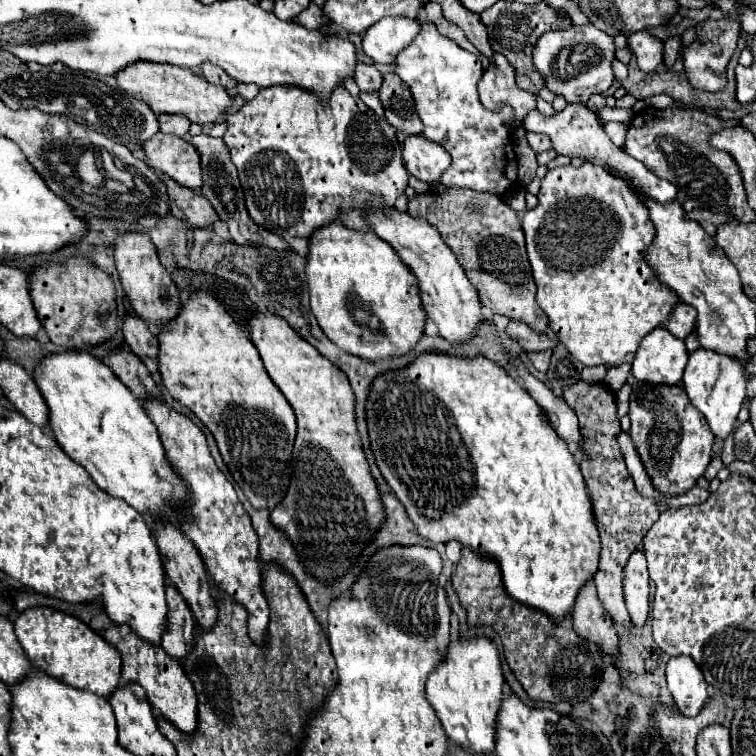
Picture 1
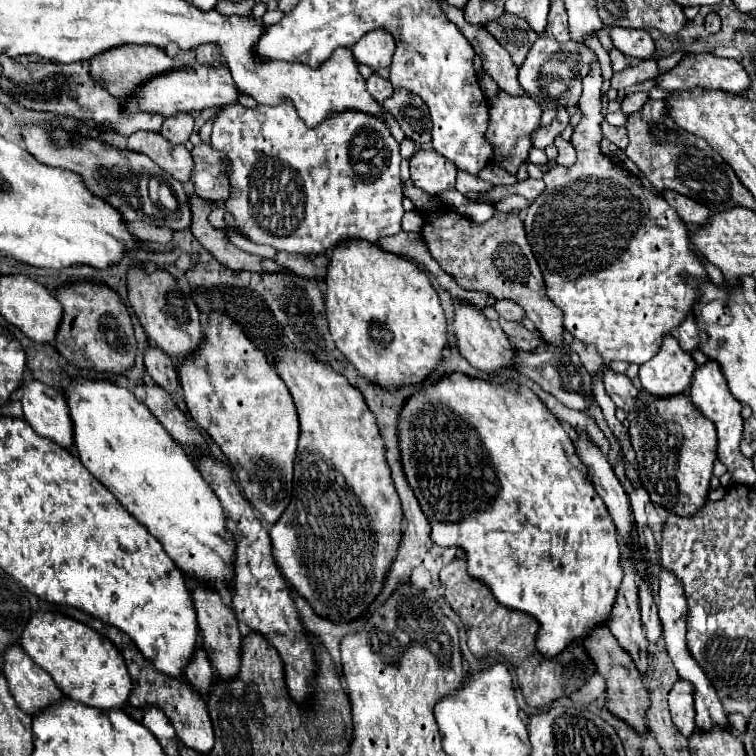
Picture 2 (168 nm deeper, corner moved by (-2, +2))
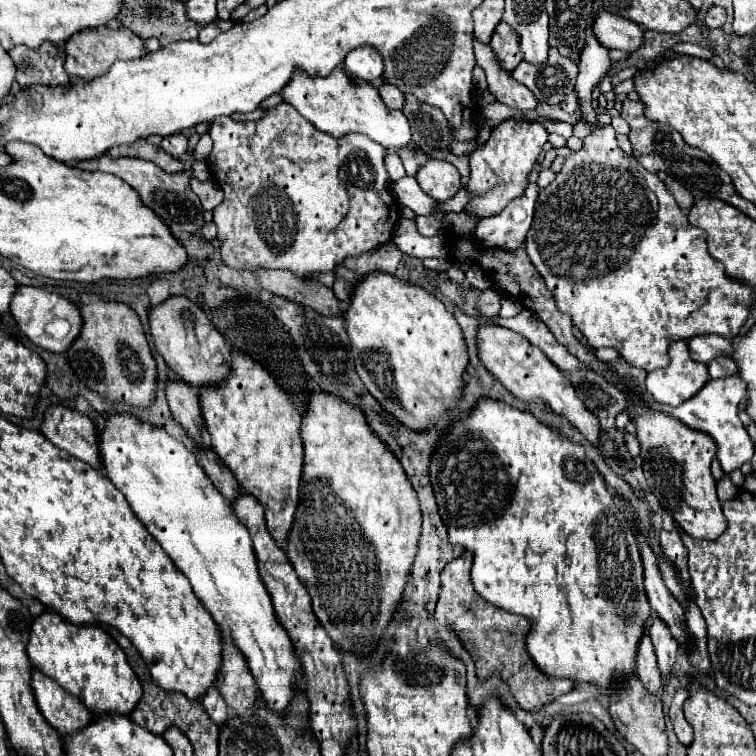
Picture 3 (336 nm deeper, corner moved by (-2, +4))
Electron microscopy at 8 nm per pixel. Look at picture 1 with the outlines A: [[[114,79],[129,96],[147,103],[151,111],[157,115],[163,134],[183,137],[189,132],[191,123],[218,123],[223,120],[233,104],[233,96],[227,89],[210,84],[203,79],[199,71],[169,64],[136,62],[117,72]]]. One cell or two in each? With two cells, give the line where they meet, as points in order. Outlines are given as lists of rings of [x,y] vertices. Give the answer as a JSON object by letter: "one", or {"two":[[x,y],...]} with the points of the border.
{"A":{"two":[[157,115],[163,112],[183,114],[192,122]]}}

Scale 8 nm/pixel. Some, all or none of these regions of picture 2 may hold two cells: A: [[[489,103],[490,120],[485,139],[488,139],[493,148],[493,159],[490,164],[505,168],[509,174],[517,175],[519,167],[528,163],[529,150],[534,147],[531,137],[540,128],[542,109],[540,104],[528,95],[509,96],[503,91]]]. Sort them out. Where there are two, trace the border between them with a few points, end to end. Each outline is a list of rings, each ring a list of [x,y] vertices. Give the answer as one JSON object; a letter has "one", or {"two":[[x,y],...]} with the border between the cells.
{"A":"one"}

